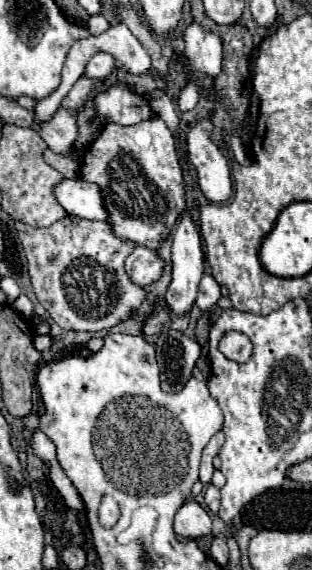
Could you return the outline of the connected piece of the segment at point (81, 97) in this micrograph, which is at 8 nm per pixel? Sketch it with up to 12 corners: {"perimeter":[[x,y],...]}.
{"perimeter":[[87,76],[75,82],[61,106],[77,112],[85,106],[99,80]]}

